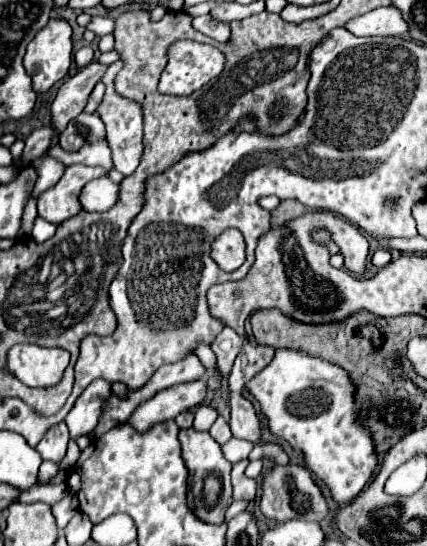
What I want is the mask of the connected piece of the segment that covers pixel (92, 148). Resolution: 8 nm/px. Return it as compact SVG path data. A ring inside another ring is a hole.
M93 143L93 145L87 145L83 147L81 151L75 151L75 153L67 153L63 151L59 145L47 149L47 155L57 159L57 161L63 161L63 165L73 165L73 163L81 163L81 165L97 165L97 167L103 167L105 171L113 169L113 159L111 159L111 149L107 143Z

